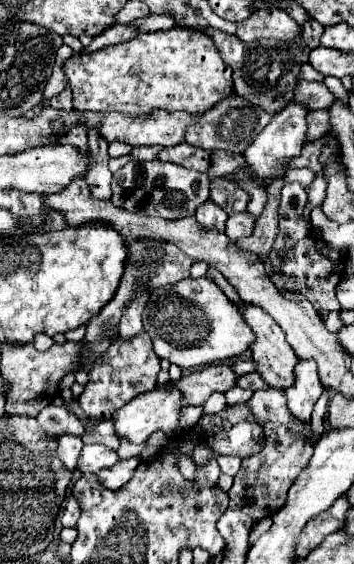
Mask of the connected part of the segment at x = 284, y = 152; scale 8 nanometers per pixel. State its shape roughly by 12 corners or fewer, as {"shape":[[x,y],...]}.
{"shape":[[288,104],[246,148],[246,166],[266,178],[290,170],[306,142],[306,108]]}

